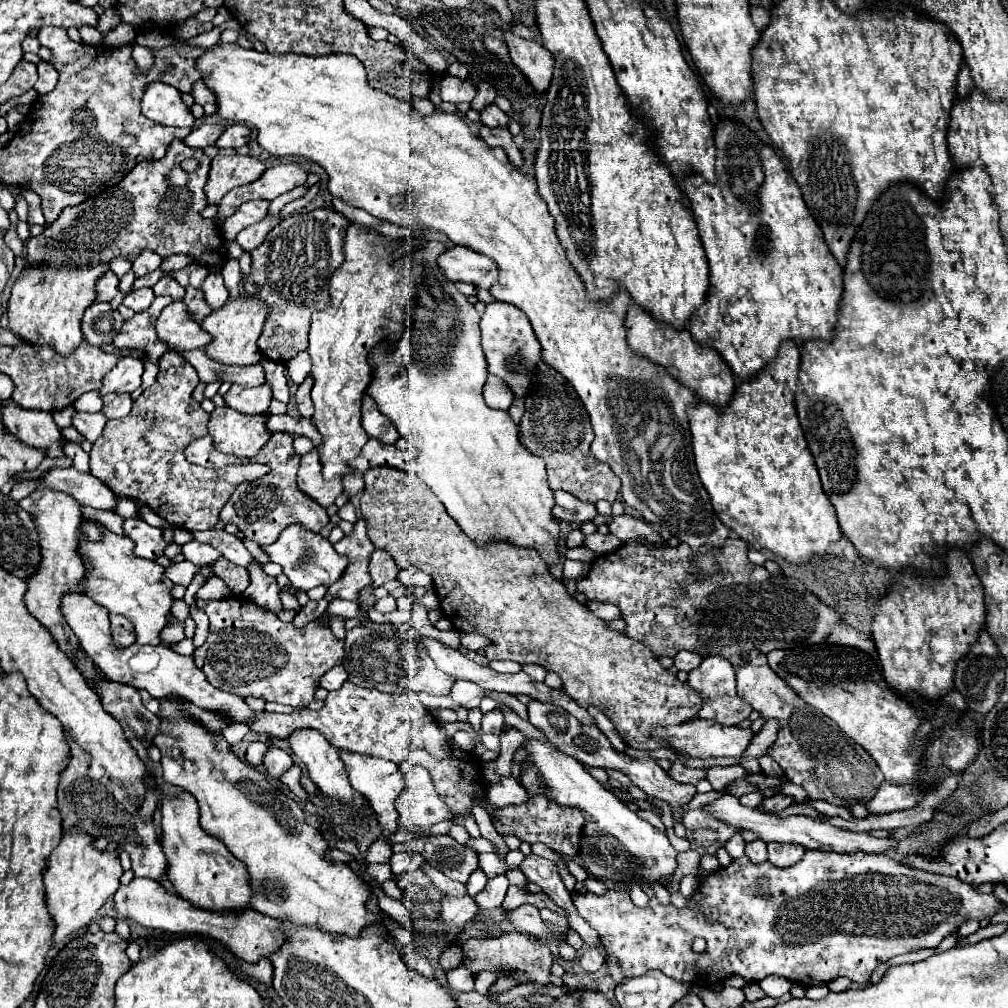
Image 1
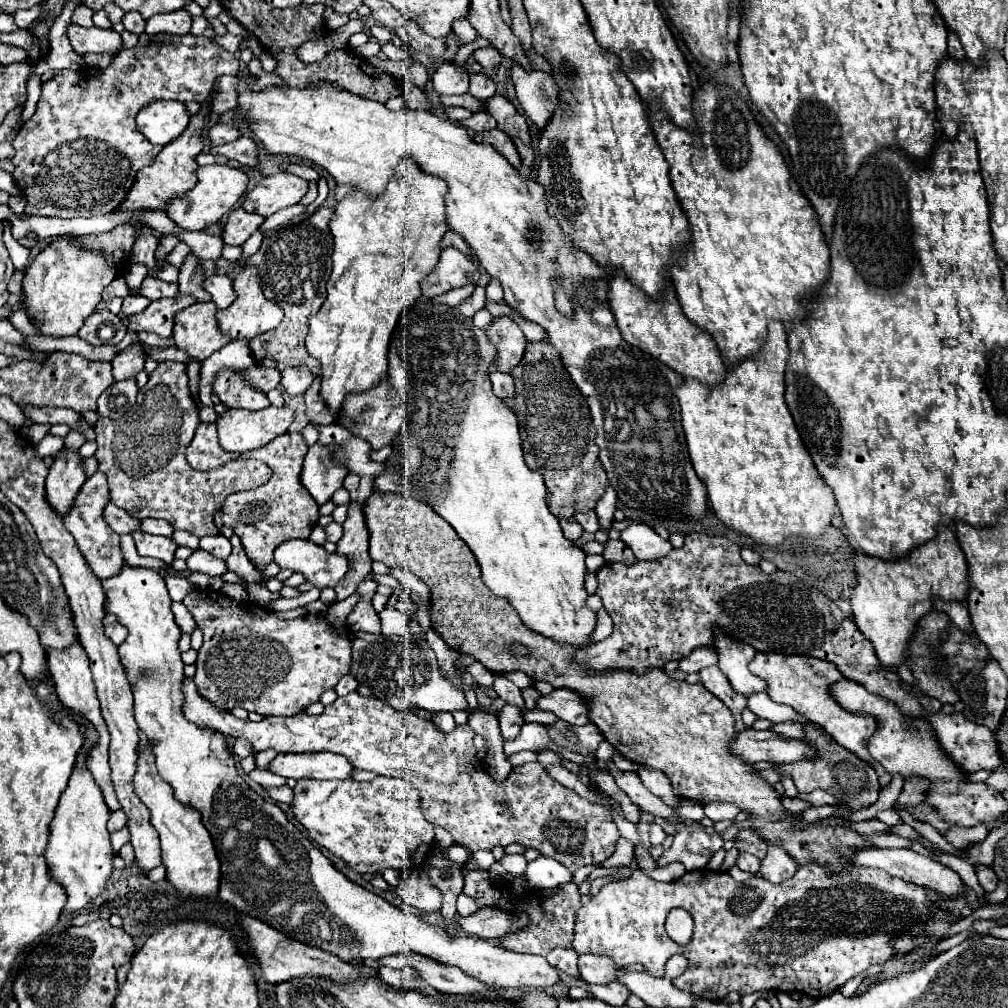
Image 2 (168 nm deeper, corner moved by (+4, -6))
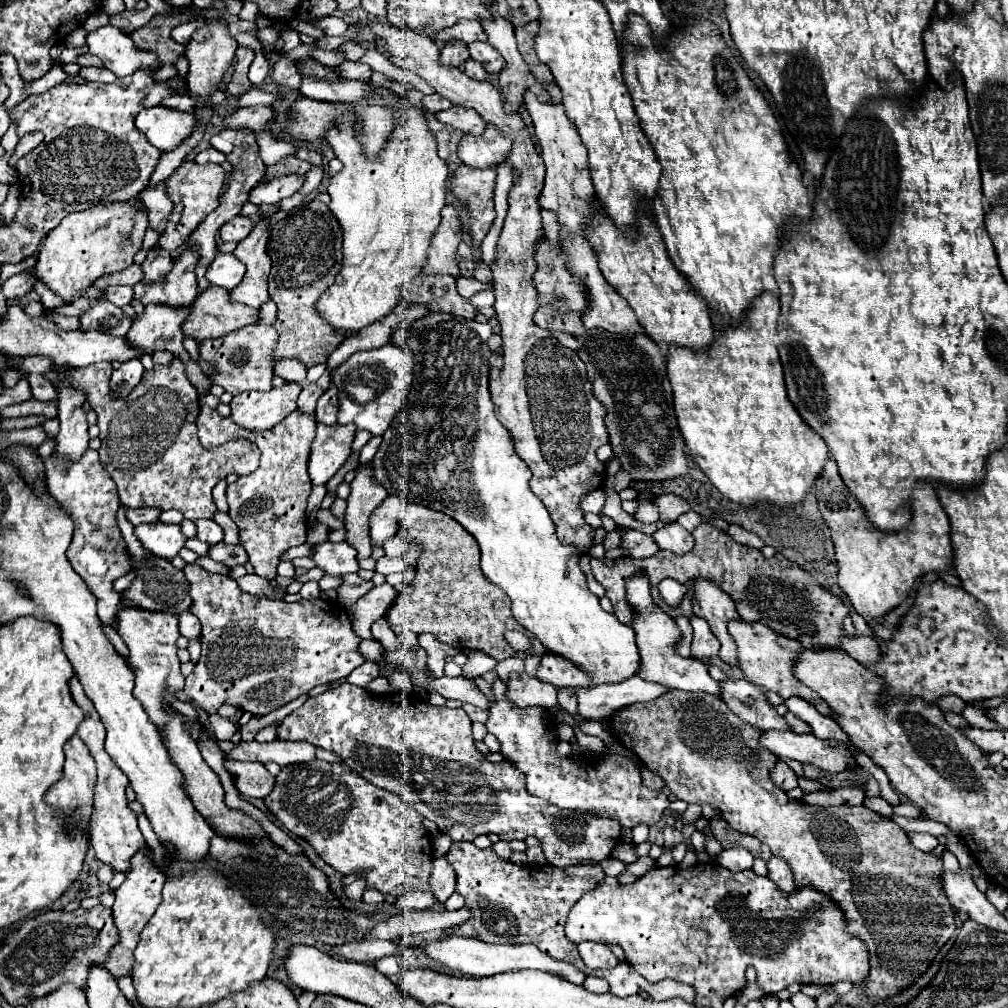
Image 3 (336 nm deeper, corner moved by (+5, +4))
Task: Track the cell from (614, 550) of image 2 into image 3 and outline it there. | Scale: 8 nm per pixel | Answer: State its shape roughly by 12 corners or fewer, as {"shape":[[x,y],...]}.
{"shape":[[624,530],[620,550],[628,558],[658,552],[650,536]]}

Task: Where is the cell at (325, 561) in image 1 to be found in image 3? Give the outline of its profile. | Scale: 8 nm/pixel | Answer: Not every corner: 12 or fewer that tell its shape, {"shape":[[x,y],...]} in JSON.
{"shape":[[346,542],[316,544],[310,558],[330,576],[358,572]]}

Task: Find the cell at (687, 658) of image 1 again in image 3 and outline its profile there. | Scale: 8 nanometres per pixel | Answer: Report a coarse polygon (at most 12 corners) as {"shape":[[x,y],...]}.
{"shape":[[702,618],[690,620],[694,638],[690,652],[704,660],[720,650],[718,638]]}

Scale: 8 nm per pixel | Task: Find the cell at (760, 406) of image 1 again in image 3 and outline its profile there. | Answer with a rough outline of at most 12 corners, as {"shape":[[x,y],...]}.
{"shape":[[778,296],[668,348],[688,454],[744,508],[800,504],[828,458],[786,396]]}

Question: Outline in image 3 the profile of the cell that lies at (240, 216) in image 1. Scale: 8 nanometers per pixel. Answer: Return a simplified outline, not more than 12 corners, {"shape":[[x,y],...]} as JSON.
{"shape":[[236,214],[220,228],[224,242],[240,242],[254,228],[254,222]]}

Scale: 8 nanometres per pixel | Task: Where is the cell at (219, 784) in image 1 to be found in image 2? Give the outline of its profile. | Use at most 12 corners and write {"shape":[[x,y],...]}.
{"shape":[[103,580],[139,730],[203,814],[219,898],[341,960],[417,952],[493,988],[543,956],[449,936],[347,880],[183,716],[165,580]]}

